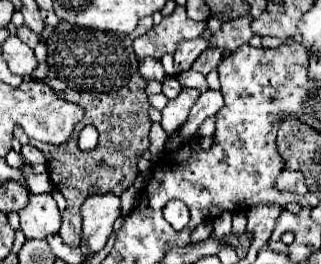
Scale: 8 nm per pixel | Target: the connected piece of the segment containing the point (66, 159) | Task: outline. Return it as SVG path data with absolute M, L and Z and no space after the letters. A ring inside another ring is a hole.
M145 17L139 21L137 29L129 35L123 33L97 33L95 29L81 29L75 25L69 25L65 21L61 21L55 27L55 33L45 39L47 45L47 65L49 65L49 73L47 75L61 75L57 79L69 79L69 85L99 85L99 101L115 101L115 123L107 123L109 115L99 115L99 147L89 149L89 151L63 151L69 145L59 147L59 151L53 149L53 171L51 173L51 183L63 193L67 207L61 213L62 224L59 229L59 235L63 237L63 241L69 247L77 247L79 241L79 229L81 229L81 205L89 195L99 195L99 193L113 193L113 195L121 195L127 187L133 185L139 169L137 169L137 155L147 151L149 147L149 129L151 129L151 119L149 119L149 101L147 101L147 81L143 79L143 75L139 73L139 61L133 53L133 41L137 37L141 37L145 31L149 31L153 27L153 19Z

